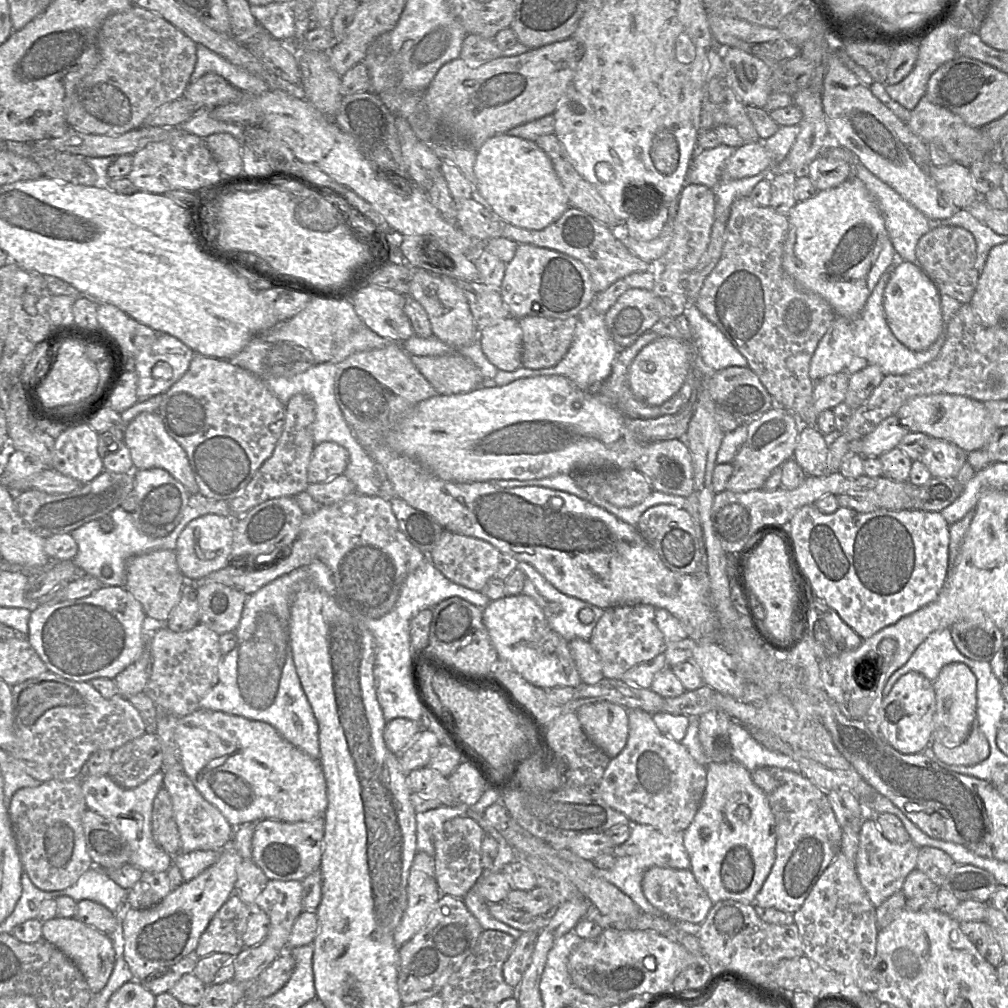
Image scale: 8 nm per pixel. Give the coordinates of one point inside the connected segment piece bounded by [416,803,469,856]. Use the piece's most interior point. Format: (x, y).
(427, 820)

